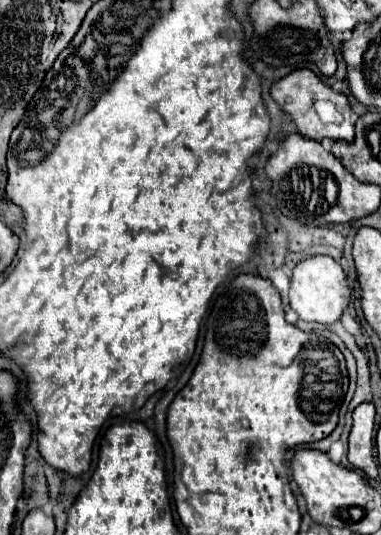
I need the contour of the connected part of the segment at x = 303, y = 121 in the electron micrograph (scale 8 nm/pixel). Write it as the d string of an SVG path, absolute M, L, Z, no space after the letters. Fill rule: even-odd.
M297 69L277 81L271 87L271 97L293 117L299 133L307 139L321 141L325 137L335 141L353 141L355 137L355 113L351 113L351 105L345 95L335 93L331 87L323 85L323 81L311 69Z

